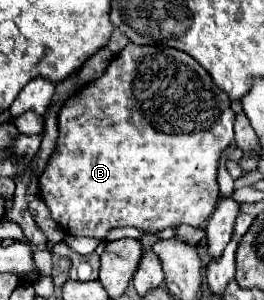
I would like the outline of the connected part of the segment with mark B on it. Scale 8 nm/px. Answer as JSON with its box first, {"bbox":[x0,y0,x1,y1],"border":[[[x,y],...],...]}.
{"bbox":[38,43,234,241],"border":[[[130,43],[110,61],[108,69],[98,79],[94,79],[92,83],[88,83],[82,89],[78,89],[62,105],[62,109],[58,113],[58,141],[56,141],[56,149],[50,155],[48,163],[46,163],[44,173],[38,177],[38,185],[42,189],[42,201],[50,209],[52,219],[66,233],[94,237],[98,241],[106,241],[108,231],[116,229],[116,227],[138,227],[138,229],[142,229],[146,233],[156,233],[156,231],[168,229],[172,225],[200,227],[212,215],[212,211],[216,209],[218,197],[220,197],[218,183],[216,183],[216,169],[218,169],[220,153],[234,141],[232,123],[234,123],[234,111],[230,109],[228,95],[220,87],[216,87],[216,83],[212,81],[208,71],[196,59],[192,59],[184,51],[170,49],[170,47],[132,45]]]}

